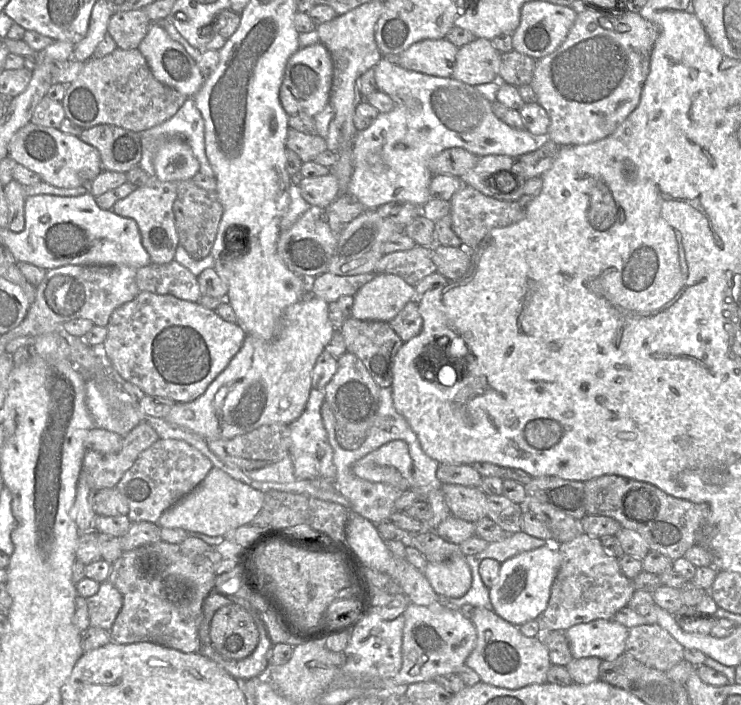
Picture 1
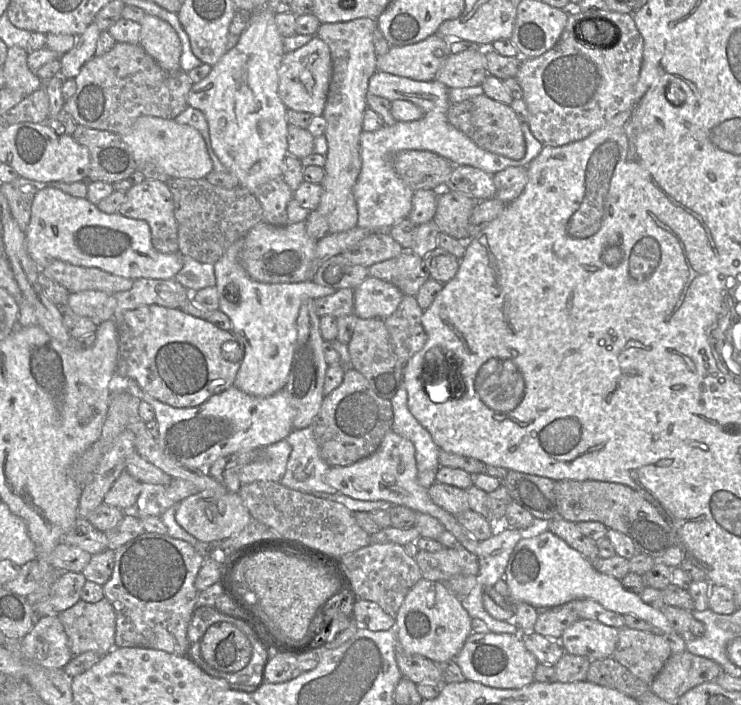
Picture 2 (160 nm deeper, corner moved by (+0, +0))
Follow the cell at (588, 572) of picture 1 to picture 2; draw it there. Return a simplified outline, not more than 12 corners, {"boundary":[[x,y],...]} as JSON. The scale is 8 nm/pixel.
{"boundary":[[565,604],[538,611],[534,631],[560,639],[579,619]]}

